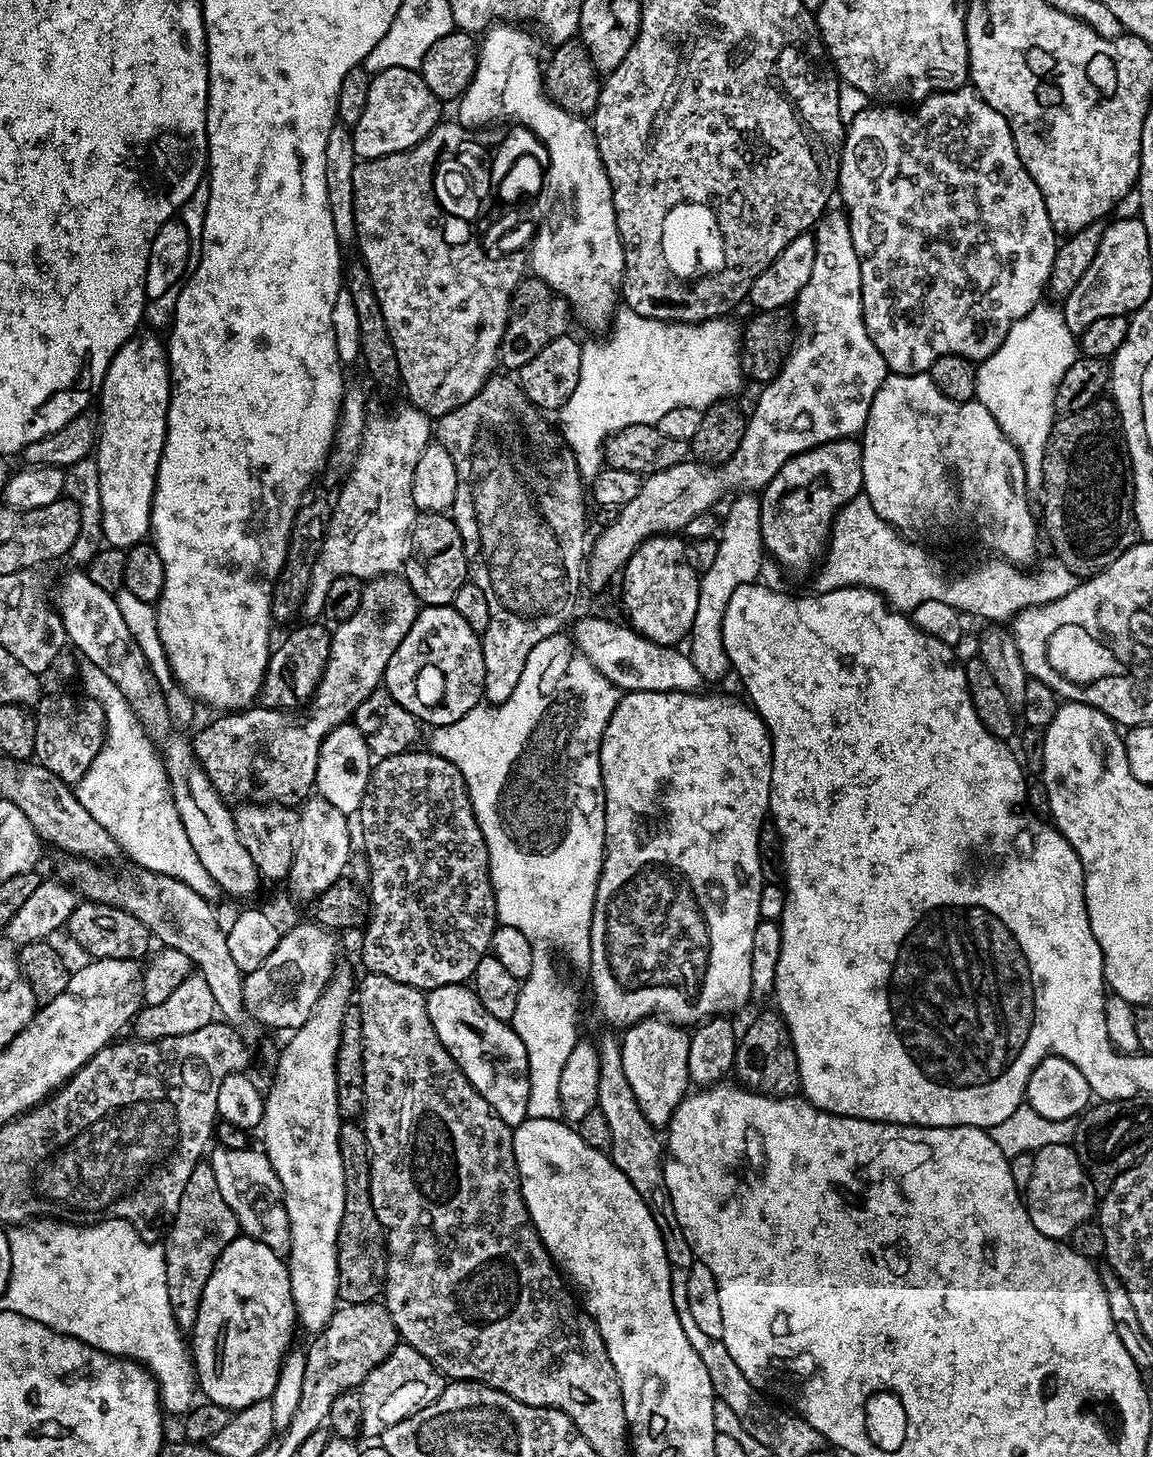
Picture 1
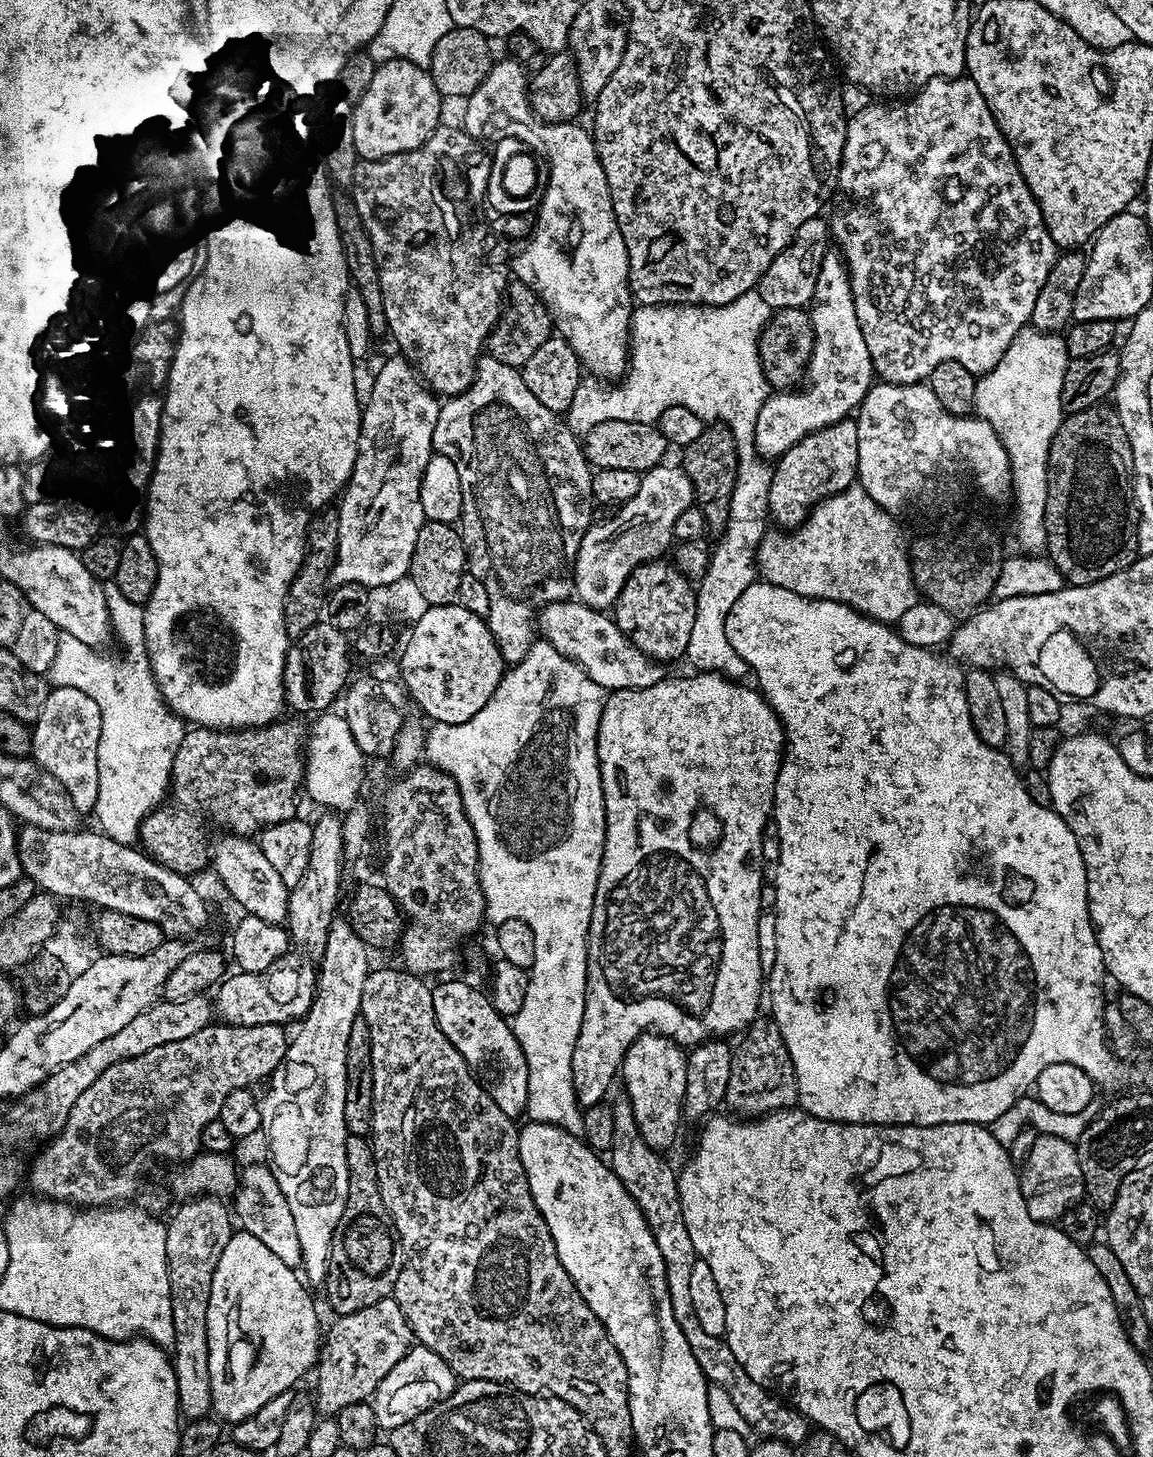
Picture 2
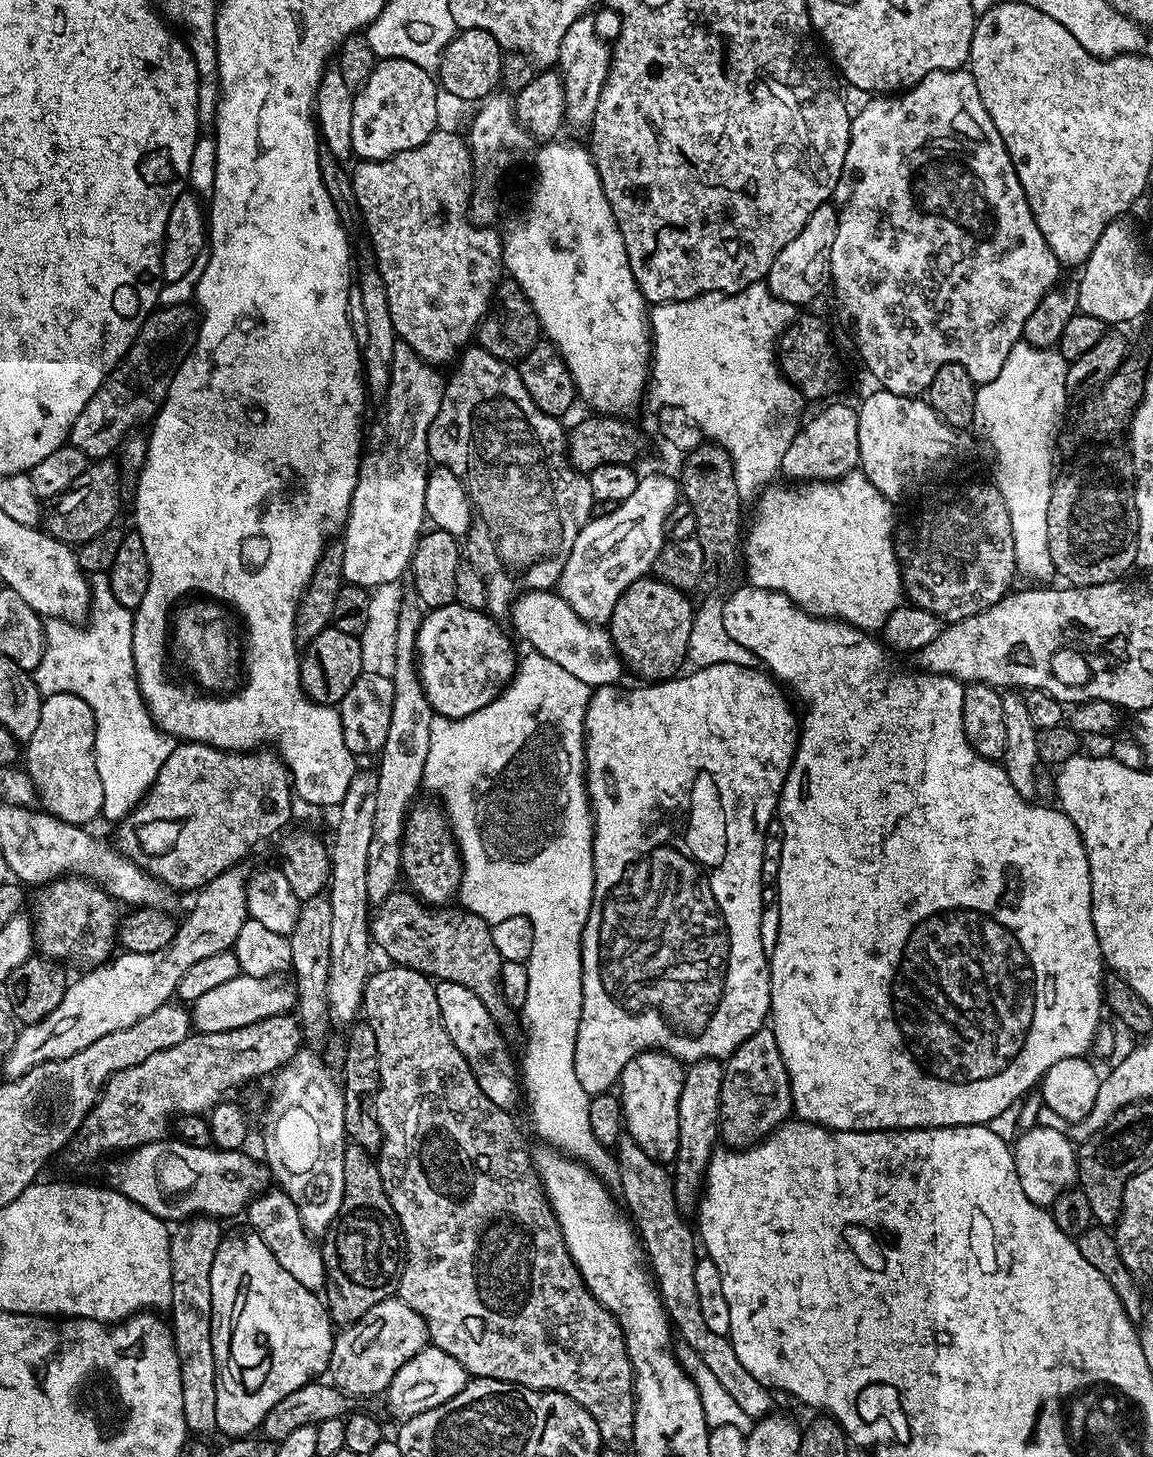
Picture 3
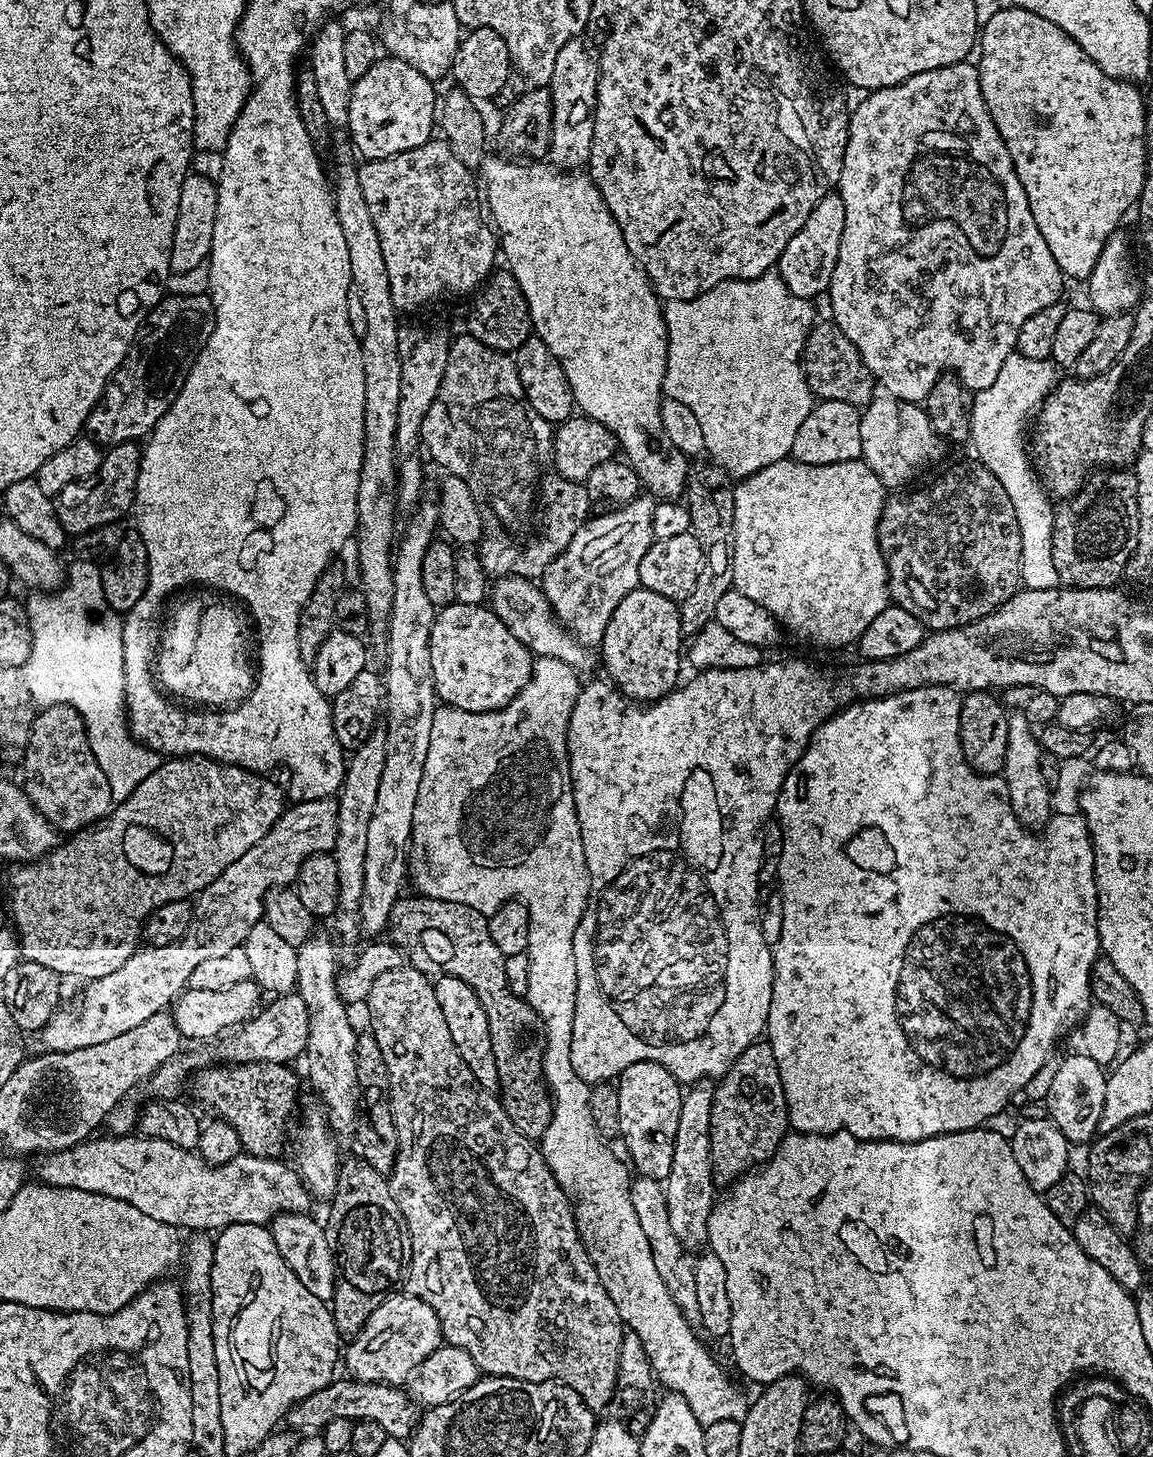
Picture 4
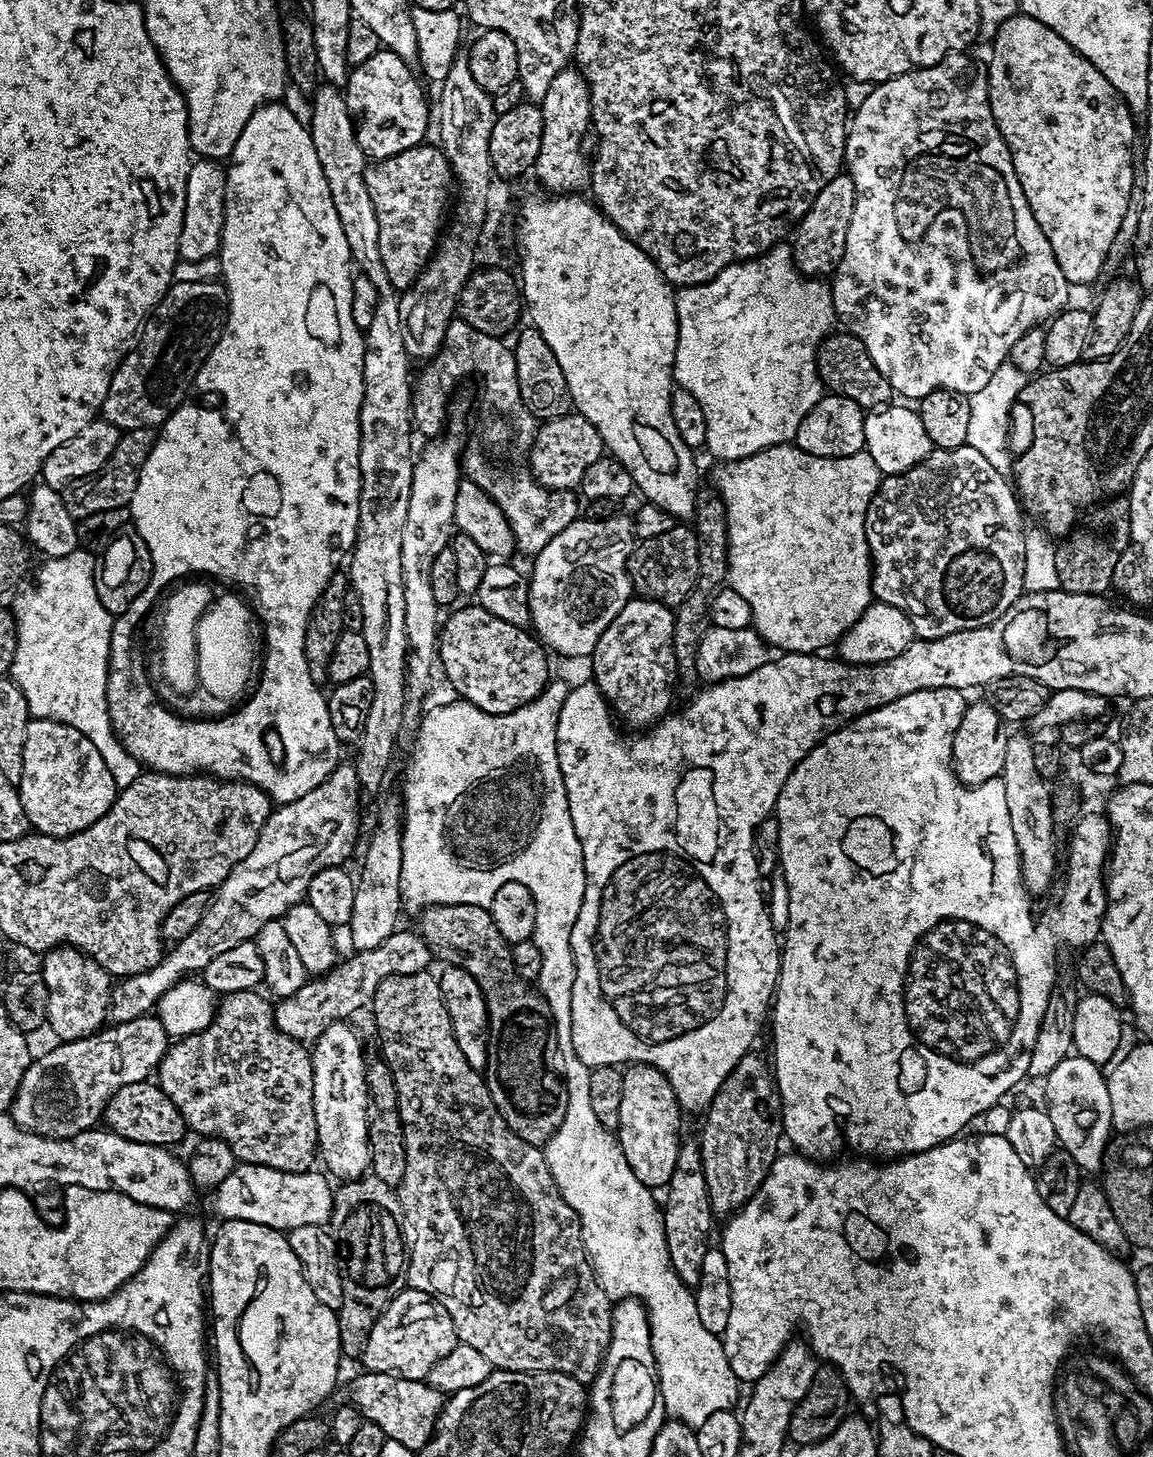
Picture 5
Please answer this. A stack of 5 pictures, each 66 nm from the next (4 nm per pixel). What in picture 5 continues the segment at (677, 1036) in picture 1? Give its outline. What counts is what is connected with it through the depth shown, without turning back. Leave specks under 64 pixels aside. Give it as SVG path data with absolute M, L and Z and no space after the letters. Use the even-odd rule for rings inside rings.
M633 1064L624 1072L618 1139L630 1170L647 1188L663 1189L674 1174L682 1147L680 1116L682 1109L670 1082L653 1064Z

